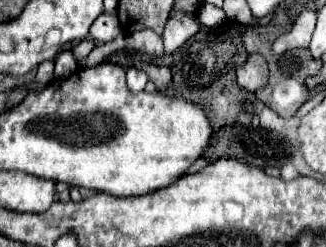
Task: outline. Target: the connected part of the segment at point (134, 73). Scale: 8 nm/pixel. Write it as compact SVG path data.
M137 68L127 70L127 88L131 92L141 92L145 88L145 84L147 84L147 76L141 70L137 70Z

